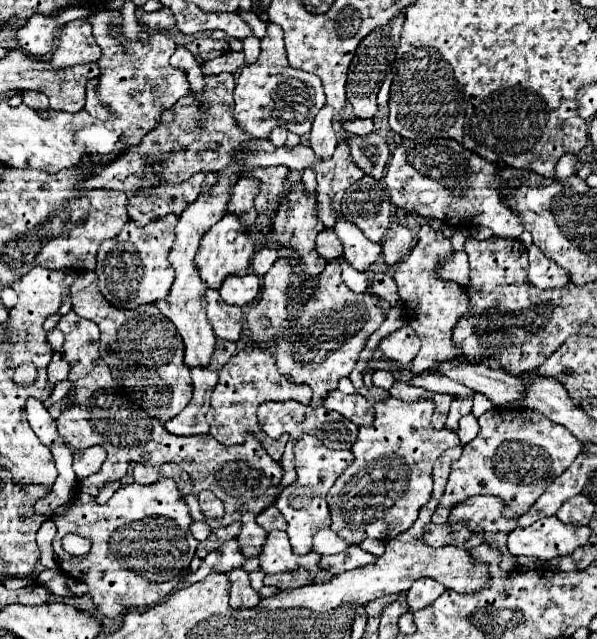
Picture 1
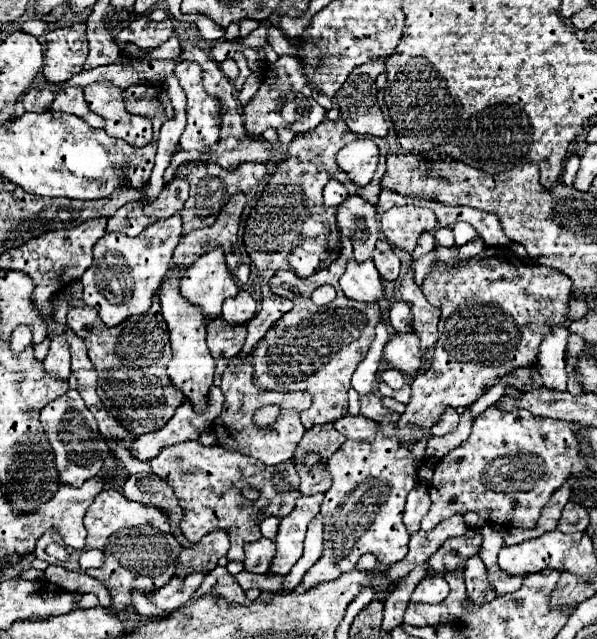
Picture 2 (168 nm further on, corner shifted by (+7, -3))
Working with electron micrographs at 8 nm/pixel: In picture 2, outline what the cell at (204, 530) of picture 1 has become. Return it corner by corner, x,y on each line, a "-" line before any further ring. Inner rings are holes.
147,472
131,474
125,480
123,494
129,496
129,500
141,502
141,504
157,504
159,508
169,512
171,532
177,536
179,544
183,548
193,548
195,546
195,544
187,542
187,538
183,536
179,526
175,528
175,524
179,524
183,520
183,510
181,510
179,500
177,500
177,496
175,496
175,492
173,492
173,488
171,488
171,484
167,480
163,480
163,478
155,476
155,474
147,474

